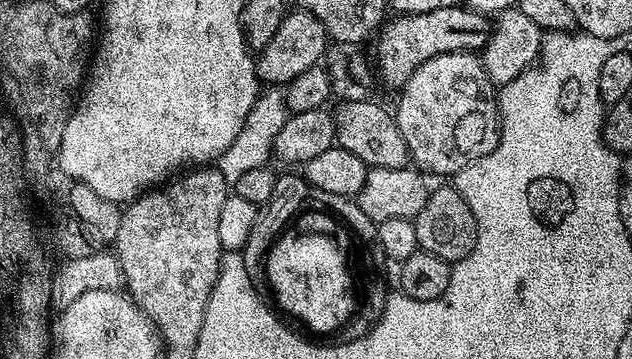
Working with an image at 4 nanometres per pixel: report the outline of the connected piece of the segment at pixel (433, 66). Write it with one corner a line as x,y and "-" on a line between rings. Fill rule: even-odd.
448,52
423,62
400,89
401,101
395,107
410,161
426,174
452,177
463,166
491,154
501,141
498,95
477,52

